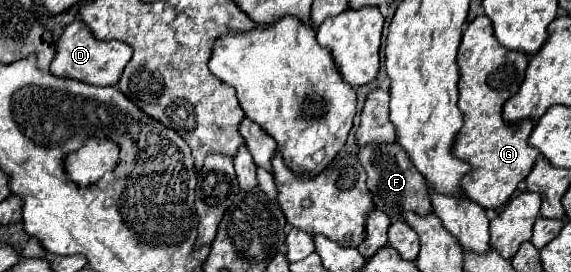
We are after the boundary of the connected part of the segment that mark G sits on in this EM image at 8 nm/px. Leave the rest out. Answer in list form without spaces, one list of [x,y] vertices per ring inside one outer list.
[[[478,16],[464,32],[458,52],[458,66],[458,108],[464,114],[464,126],[454,140],[452,154],[458,160],[470,164],[470,172],[462,180],[464,194],[486,210],[498,210],[514,194],[516,186],[530,174],[538,158],[538,150],[528,142],[534,122],[526,119],[516,126],[510,126],[502,120],[502,106],[510,96],[518,92],[522,84],[522,74],[528,66],[528,56],[500,46],[494,36],[490,18]]]

